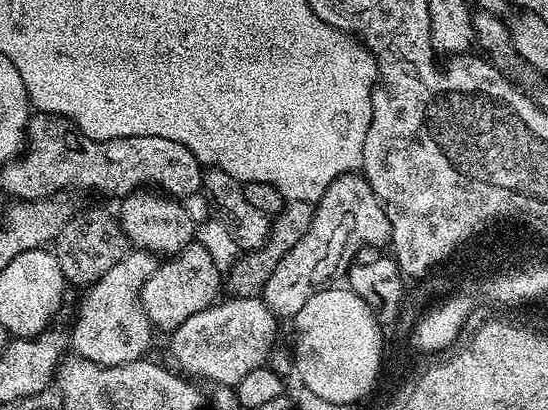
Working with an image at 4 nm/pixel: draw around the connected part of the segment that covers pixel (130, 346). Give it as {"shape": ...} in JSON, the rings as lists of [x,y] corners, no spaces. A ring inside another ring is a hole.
{"shape":[[[131,250],[122,260],[115,262],[103,278],[88,285],[85,301],[77,312],[77,321],[71,332],[71,348],[78,357],[102,364],[104,368],[114,368],[120,364],[130,364],[142,359],[153,340],[155,329],[149,323],[141,305],[141,291],[157,269],[158,257],[149,251]]]}

